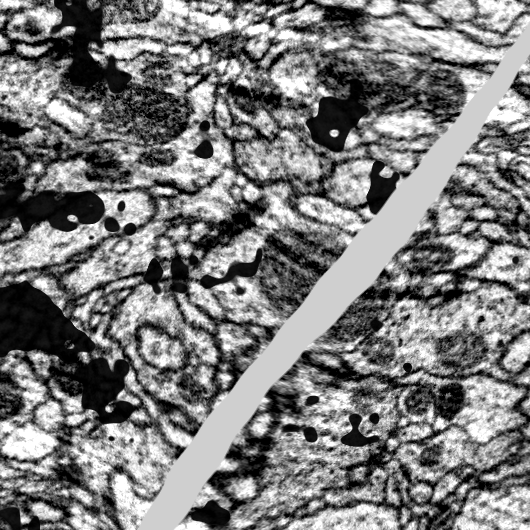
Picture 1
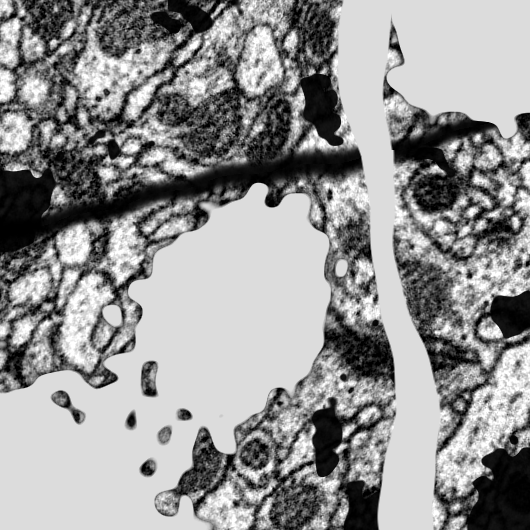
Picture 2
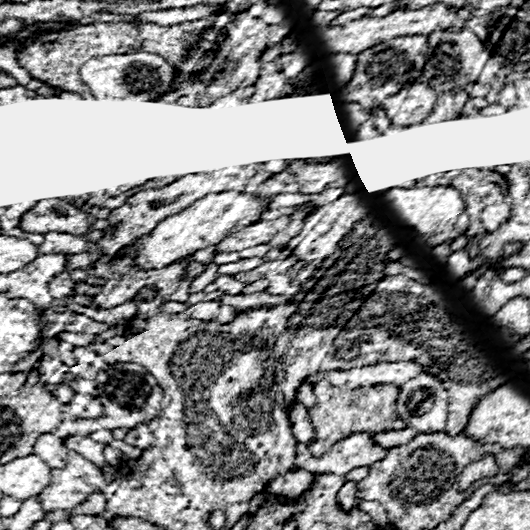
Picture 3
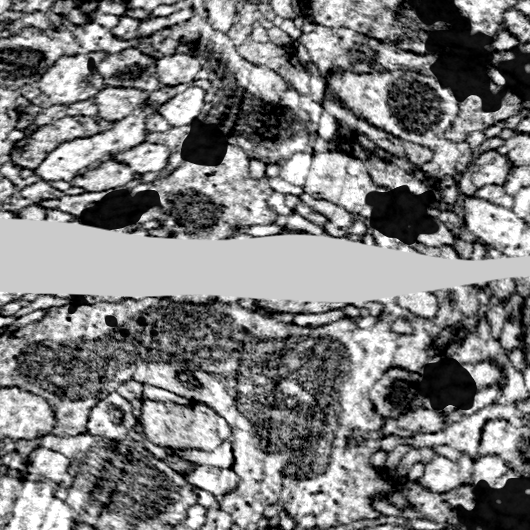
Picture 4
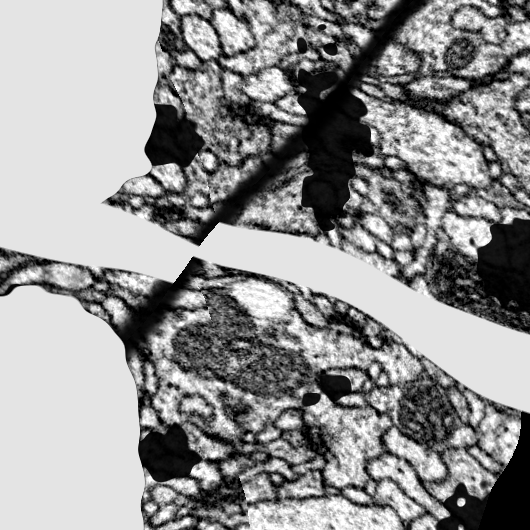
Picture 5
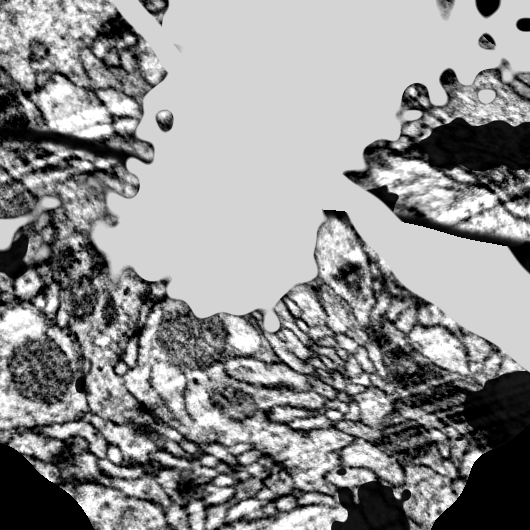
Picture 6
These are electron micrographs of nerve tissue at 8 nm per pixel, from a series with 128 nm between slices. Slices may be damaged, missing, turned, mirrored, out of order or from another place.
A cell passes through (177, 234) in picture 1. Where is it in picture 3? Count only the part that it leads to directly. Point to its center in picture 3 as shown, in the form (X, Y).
(259, 234)

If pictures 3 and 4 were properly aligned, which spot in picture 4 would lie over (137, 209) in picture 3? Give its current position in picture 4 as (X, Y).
(420, 165)

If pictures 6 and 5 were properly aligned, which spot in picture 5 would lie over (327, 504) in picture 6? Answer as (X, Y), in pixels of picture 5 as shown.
(361, 496)

